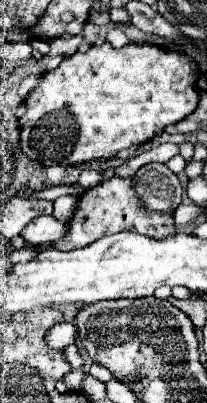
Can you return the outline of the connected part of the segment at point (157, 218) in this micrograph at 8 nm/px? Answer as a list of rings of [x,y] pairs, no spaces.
[[[115,176],[109,180],[103,180],[103,184],[87,190],[79,198],[79,206],[77,206],[73,218],[69,220],[67,234],[61,240],[53,242],[53,248],[75,250],[75,248],[83,248],[85,244],[99,240],[101,236],[117,234],[117,232],[135,232],[135,234],[149,236],[153,240],[165,240],[165,238],[173,236],[177,230],[175,230],[171,214],[159,214],[159,212],[149,212],[149,210],[141,208],[139,198],[133,192],[131,178],[117,178]]]

